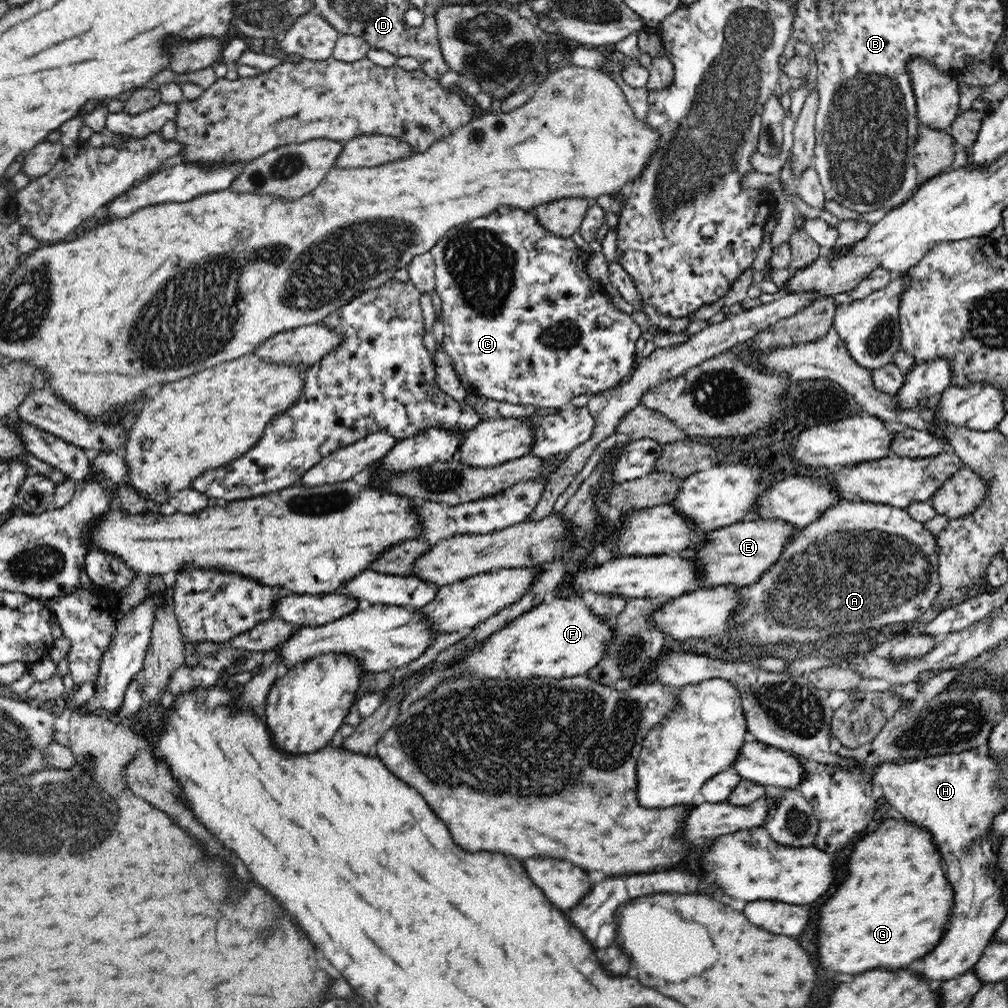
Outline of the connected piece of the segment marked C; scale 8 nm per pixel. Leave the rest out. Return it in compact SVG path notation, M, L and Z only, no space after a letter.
M501 206L492 214L475 218L462 226L454 226L444 234L429 250L435 262L436 292L442 299L441 319L444 323L444 350L448 353L458 378L469 394L485 396L498 402L506 402L522 407L538 407L560 411L570 405L580 395L593 395L611 388L630 376L638 363L636 357L636 341L641 336L639 326L629 314L619 310L604 291L603 284L590 279L585 271L586 258L582 258L582 250L577 248L570 237L559 237L538 225L536 217L529 211L518 207Z

